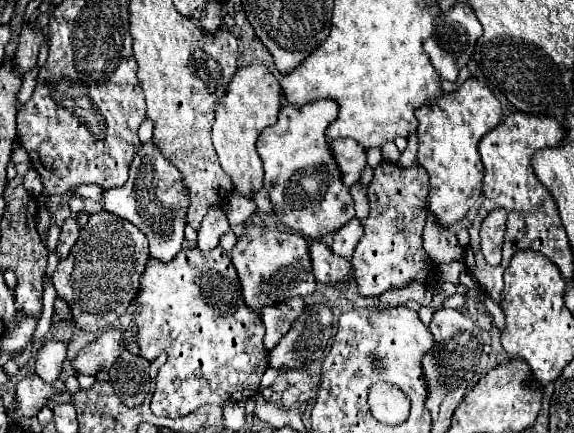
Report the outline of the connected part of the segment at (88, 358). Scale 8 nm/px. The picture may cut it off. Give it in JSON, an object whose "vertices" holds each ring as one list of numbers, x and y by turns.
{"vertices":[[107,328,97,340,79,350,73,366,81,374,97,374,101,370,109,370,117,358,127,350,125,346,125,330]]}

